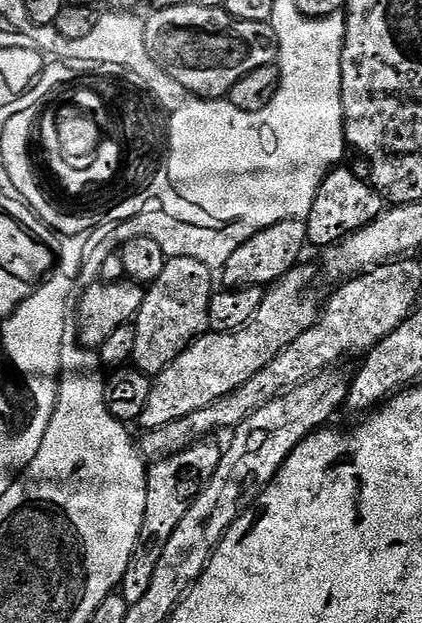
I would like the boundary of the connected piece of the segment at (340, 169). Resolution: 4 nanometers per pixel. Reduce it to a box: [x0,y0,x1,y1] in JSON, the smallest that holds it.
[304,165,386,247]

